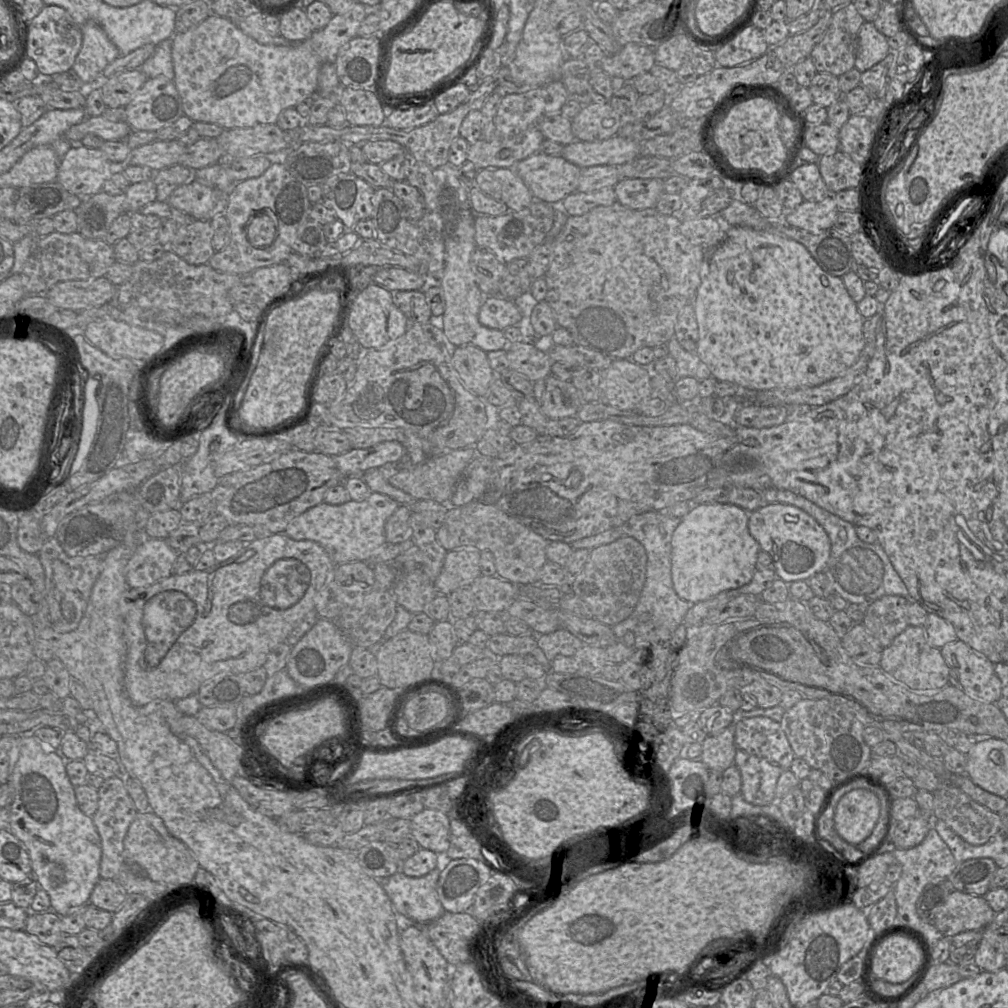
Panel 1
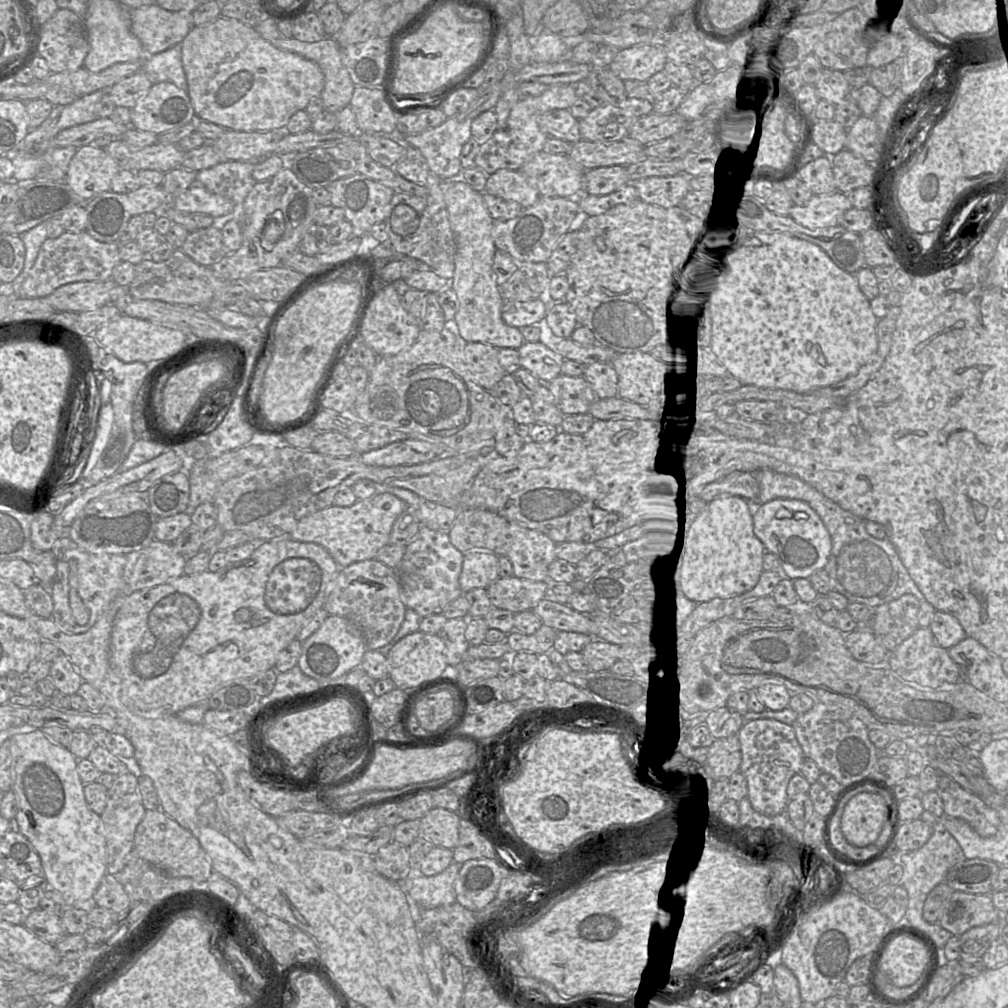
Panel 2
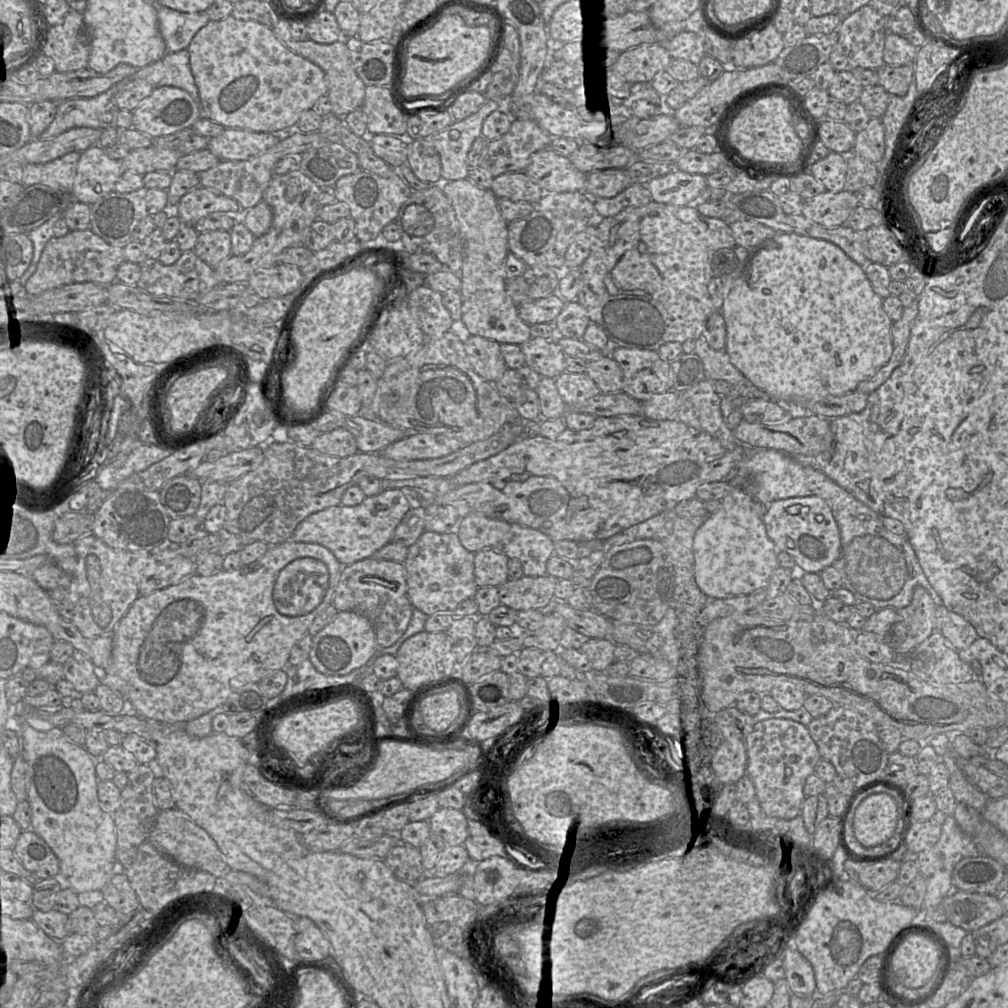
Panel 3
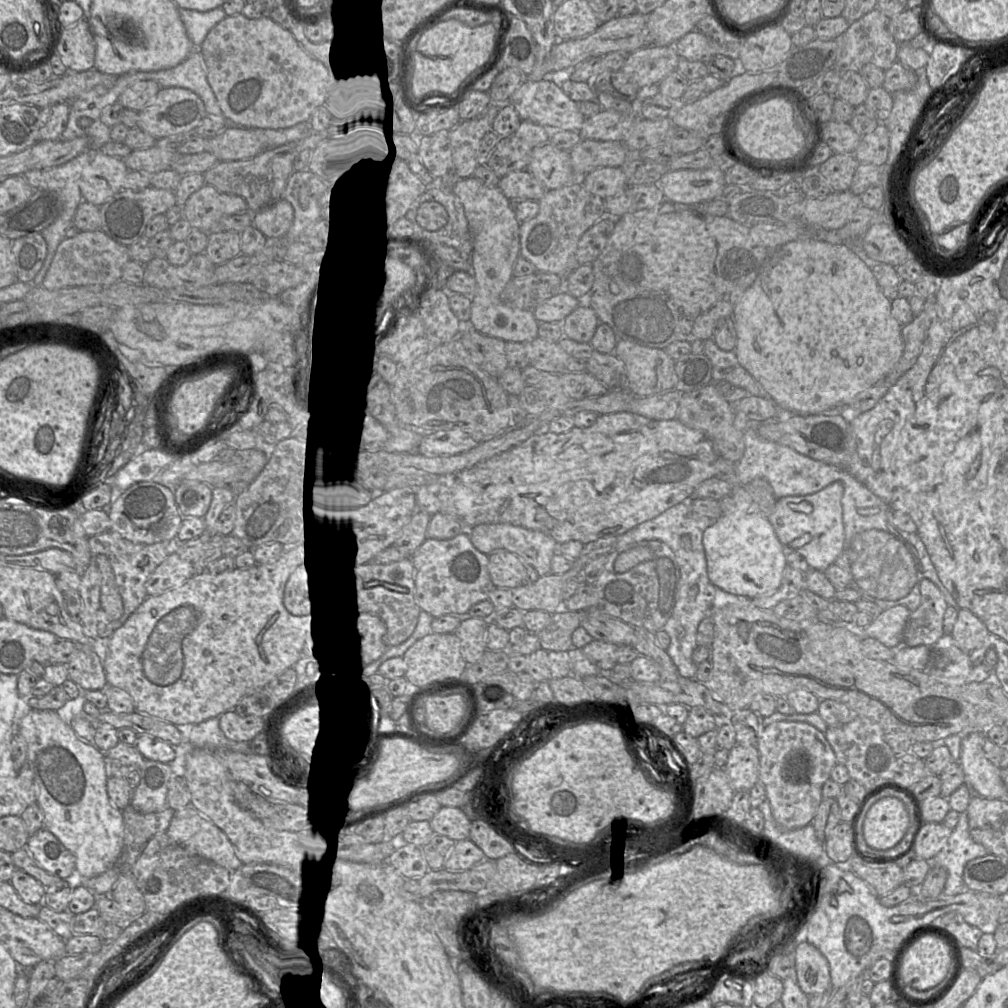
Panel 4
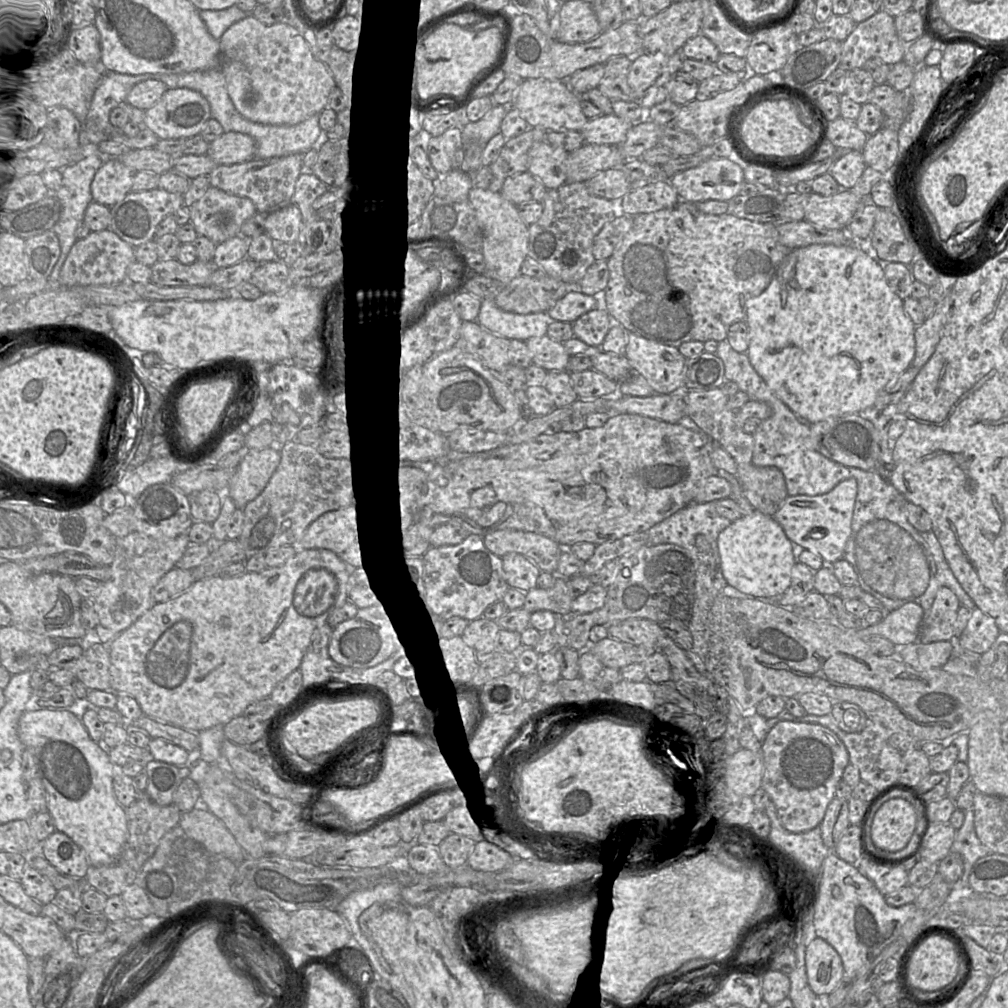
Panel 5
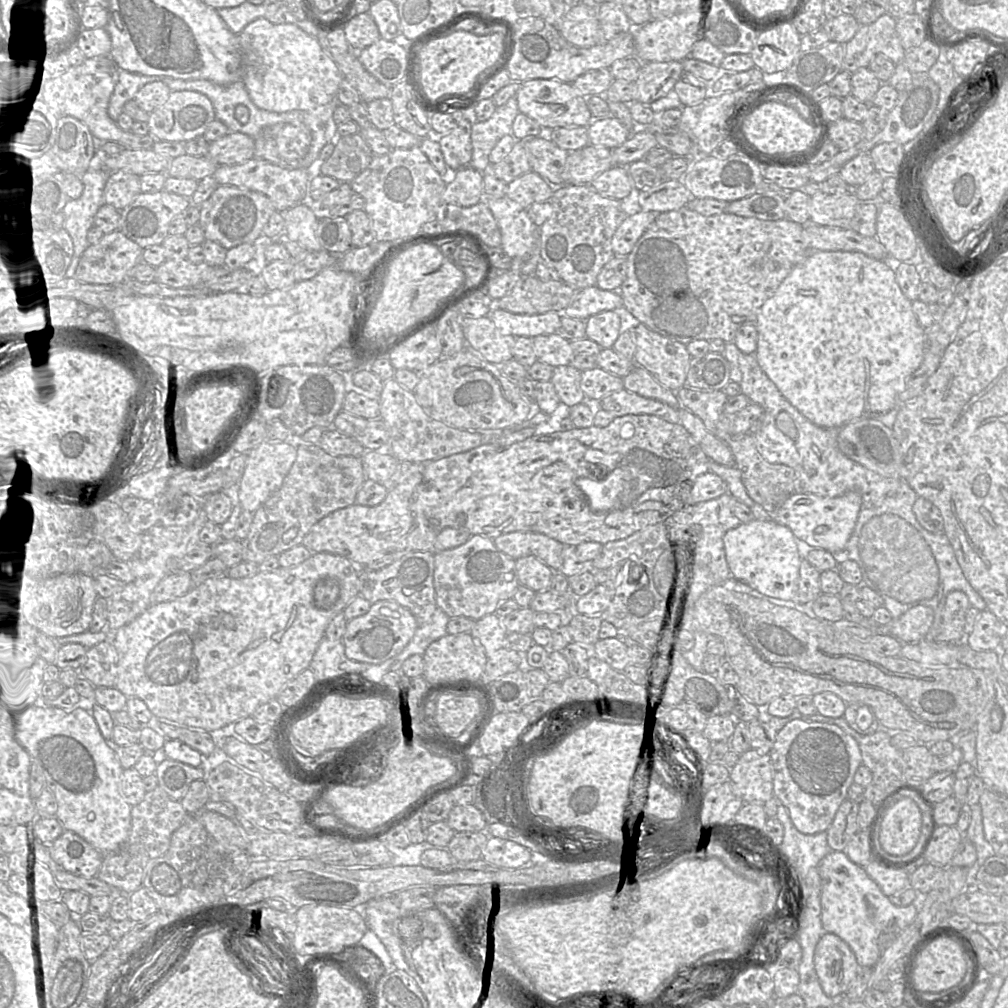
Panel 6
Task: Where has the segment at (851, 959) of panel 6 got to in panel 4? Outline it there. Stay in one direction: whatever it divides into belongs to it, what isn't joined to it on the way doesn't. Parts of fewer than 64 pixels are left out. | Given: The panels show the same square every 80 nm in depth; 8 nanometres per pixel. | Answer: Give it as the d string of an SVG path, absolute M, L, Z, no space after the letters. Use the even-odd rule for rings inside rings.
M807 941L795 947L795 970L798 985L805 994L812 995L829 990L828 961L815 946Z

